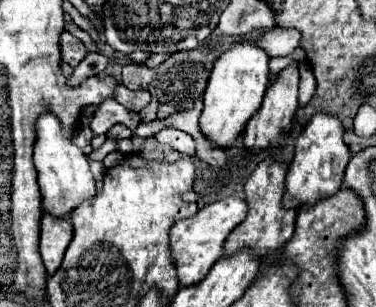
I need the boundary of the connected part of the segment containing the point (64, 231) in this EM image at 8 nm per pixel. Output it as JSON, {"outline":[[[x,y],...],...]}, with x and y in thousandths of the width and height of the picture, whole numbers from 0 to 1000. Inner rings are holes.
{"outline":[[[128,697],[112,704],[106,827],[128,899],[138,899],[154,879],[186,782],[191,782],[191,730],[181,710],[138,710]]]}

